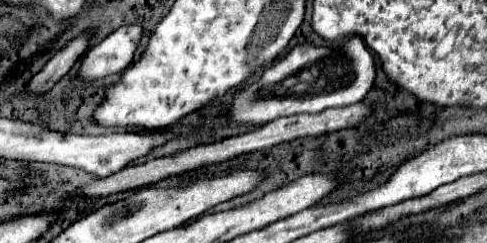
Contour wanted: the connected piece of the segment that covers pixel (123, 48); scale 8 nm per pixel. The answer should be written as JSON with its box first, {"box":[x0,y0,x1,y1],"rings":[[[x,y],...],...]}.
{"box":[80,25,142,79],"rings":[[[122,25],[110,33],[102,43],[88,49],[88,55],[82,59],[80,75],[84,79],[100,79],[118,71],[124,71],[136,53],[136,47],[142,37],[142,25]]]}

